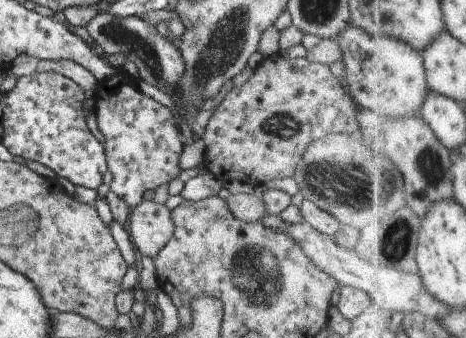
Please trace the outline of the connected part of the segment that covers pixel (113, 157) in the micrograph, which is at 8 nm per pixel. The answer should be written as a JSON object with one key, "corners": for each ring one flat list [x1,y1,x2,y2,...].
{"corners":[[120,71,106,80,96,81,92,100,97,128,104,139,107,172,111,175,110,191,129,208,134,208,143,201,145,191,154,191,159,185,178,178,178,158,183,144,168,107,143,94,136,79]]}

